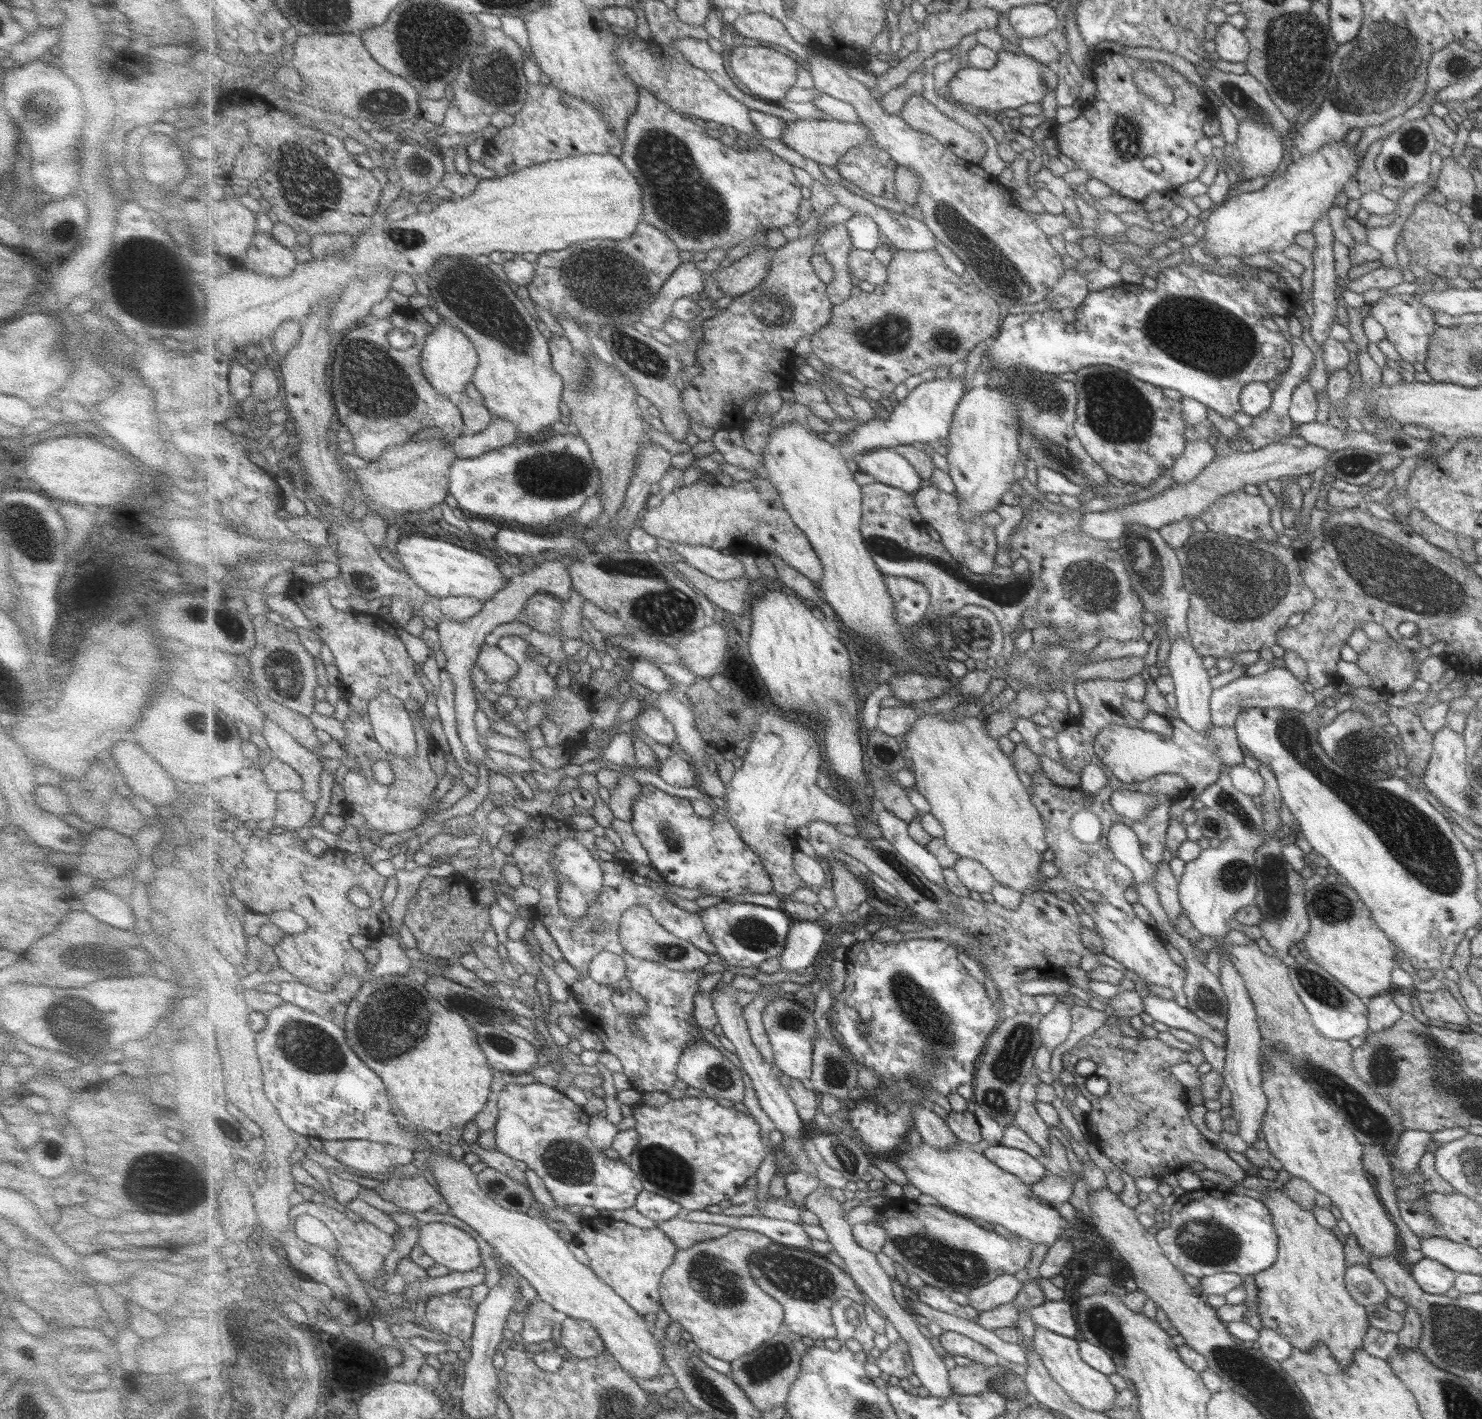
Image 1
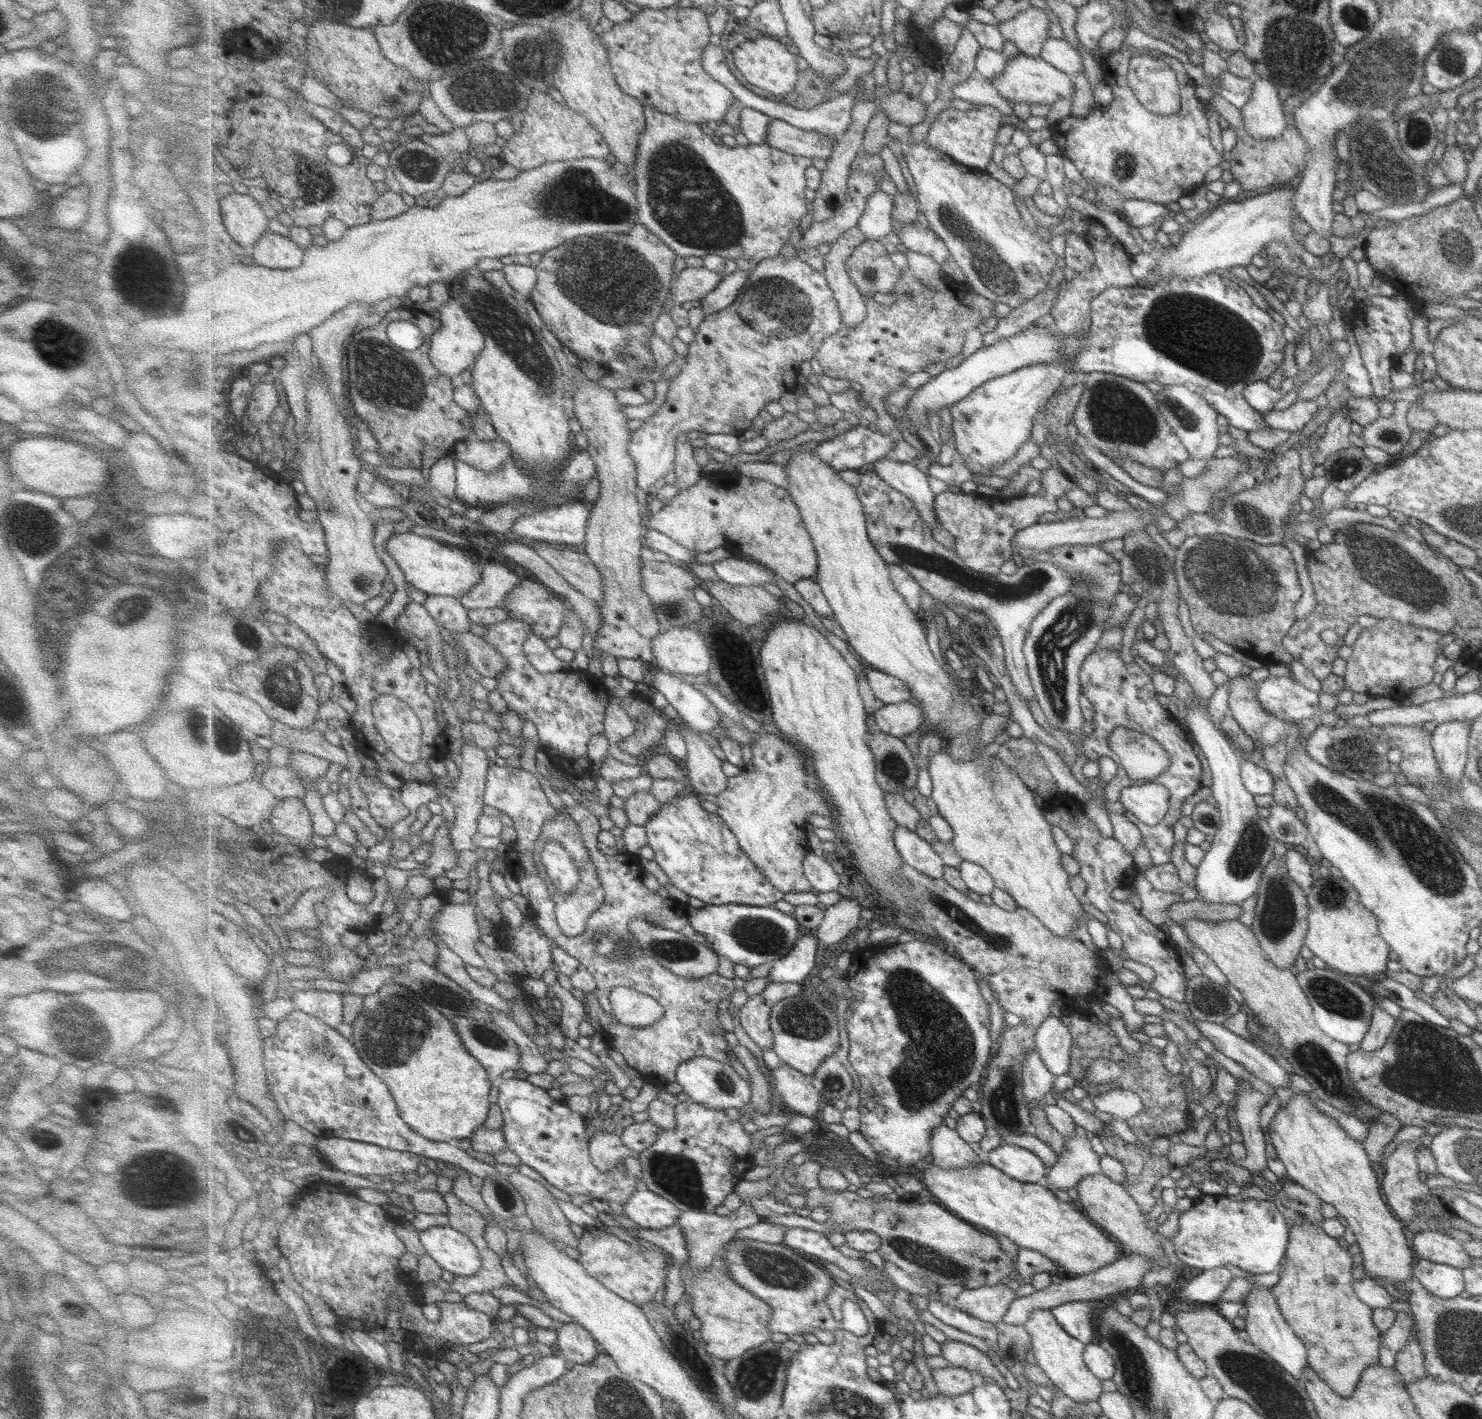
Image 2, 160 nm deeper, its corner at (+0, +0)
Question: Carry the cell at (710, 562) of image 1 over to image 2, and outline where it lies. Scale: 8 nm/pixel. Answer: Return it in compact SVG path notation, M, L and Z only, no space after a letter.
M728 557L721 561L713 562L712 568L719 580L735 586L765 586L767 582L771 584L775 582L775 573L770 568L746 558Z

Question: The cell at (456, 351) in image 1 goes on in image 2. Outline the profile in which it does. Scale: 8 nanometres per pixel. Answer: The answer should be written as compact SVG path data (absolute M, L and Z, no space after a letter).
M449 298L448 301L439 308L439 320L442 322L439 331L431 338L431 350L429 351L433 364L439 369L441 374L458 380L459 374L465 372L469 366L474 366L480 352L486 348L486 337L483 336L482 329L479 328L474 317L466 308L463 302Z

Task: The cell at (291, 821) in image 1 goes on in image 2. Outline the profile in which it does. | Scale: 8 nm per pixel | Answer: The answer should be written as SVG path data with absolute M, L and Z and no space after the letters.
M298 798L280 800L268 822L275 832L289 838L299 848L300 853L305 854L318 847L312 839L314 825L310 811L302 800Z

